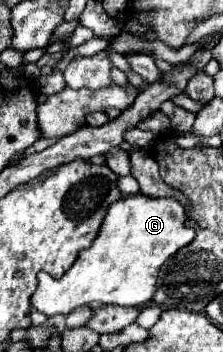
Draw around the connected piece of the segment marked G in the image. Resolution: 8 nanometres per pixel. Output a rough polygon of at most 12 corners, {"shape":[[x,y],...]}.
{"shape":[[126,195],[32,307],[140,307],[188,245],[178,201]]}

